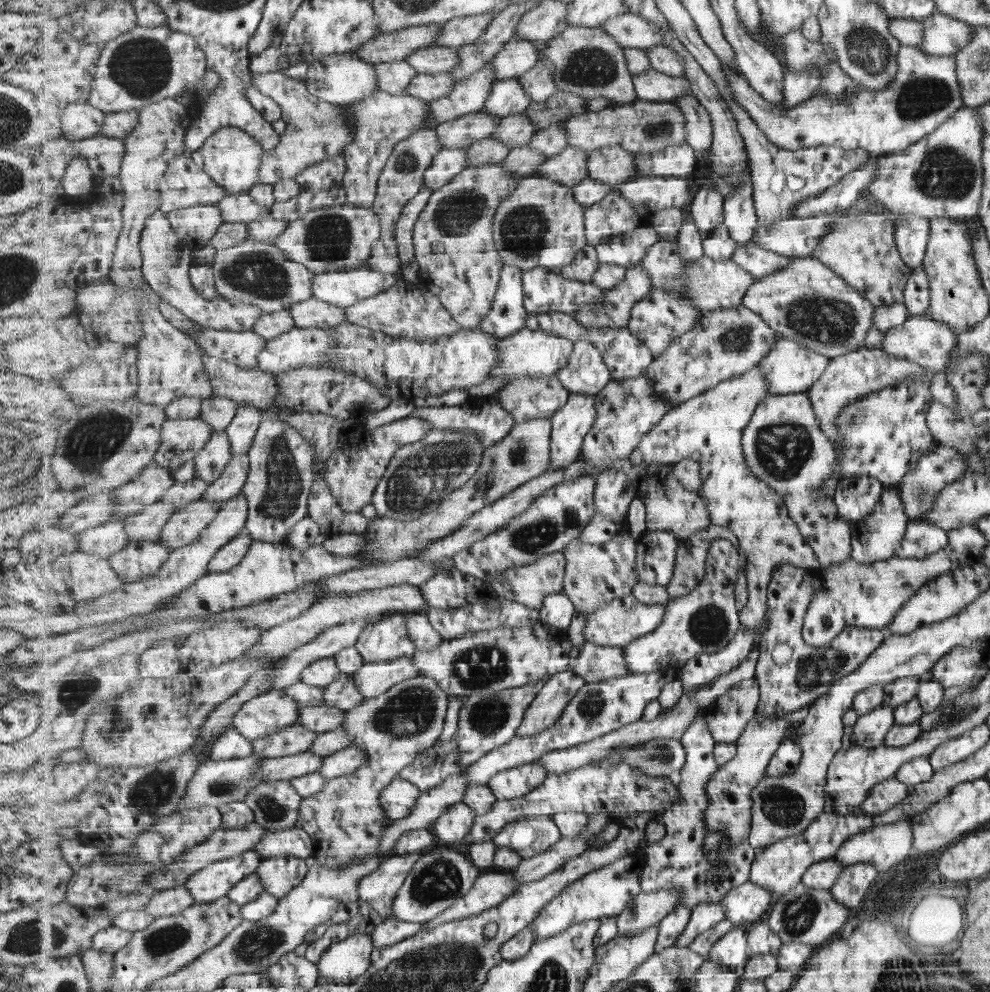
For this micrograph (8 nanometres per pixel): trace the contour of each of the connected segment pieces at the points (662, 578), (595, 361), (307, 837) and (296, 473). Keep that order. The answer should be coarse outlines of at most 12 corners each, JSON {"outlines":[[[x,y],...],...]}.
{"outlines":[[[646,529],[638,540],[640,582],[677,577],[680,539]],[[575,341],[558,379],[571,394],[598,395],[613,379],[602,352]],[[295,826],[266,832],[253,849],[264,859],[314,856],[316,843]],[[265,418],[243,490],[254,540],[309,517],[316,448]]]}

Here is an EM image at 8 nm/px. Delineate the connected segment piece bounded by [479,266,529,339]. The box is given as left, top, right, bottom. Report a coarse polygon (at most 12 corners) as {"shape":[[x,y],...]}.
{"shape":[[503,267],[479,330],[501,339],[526,328],[521,267]]}

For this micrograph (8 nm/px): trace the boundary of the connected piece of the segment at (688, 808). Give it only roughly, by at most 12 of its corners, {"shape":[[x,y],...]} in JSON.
{"shape":[[707,718],[682,736],[679,803],[645,846],[643,892],[678,888],[691,911],[750,880],[756,848],[706,856],[708,782],[720,769]]}

